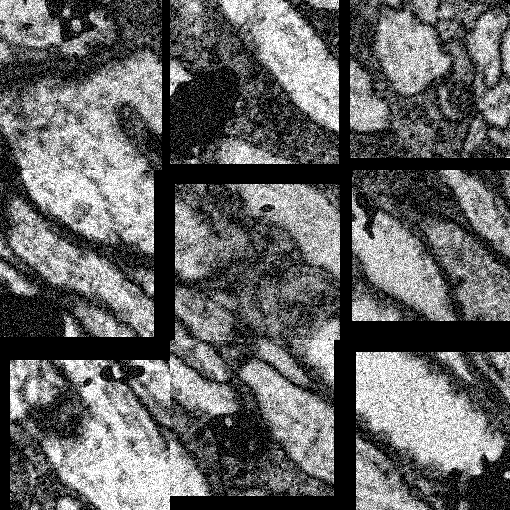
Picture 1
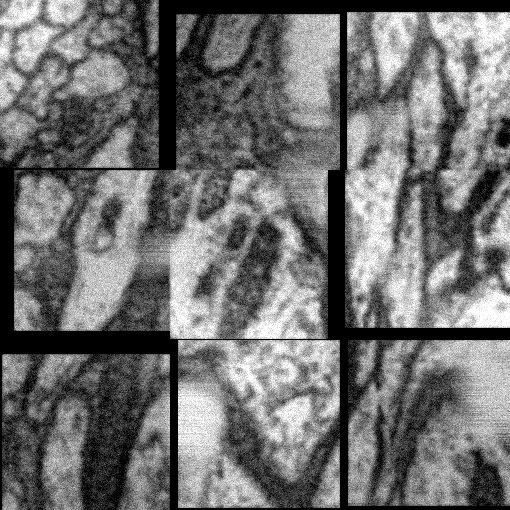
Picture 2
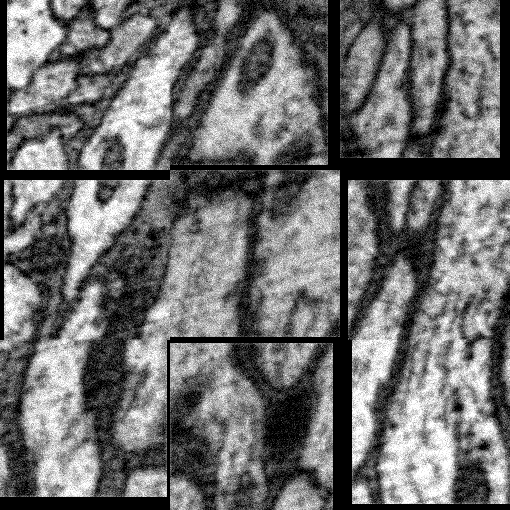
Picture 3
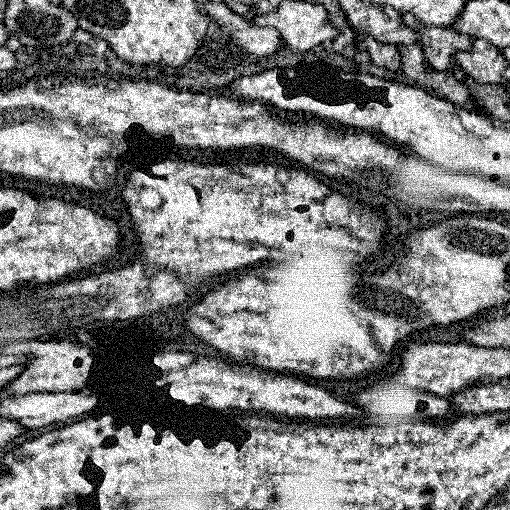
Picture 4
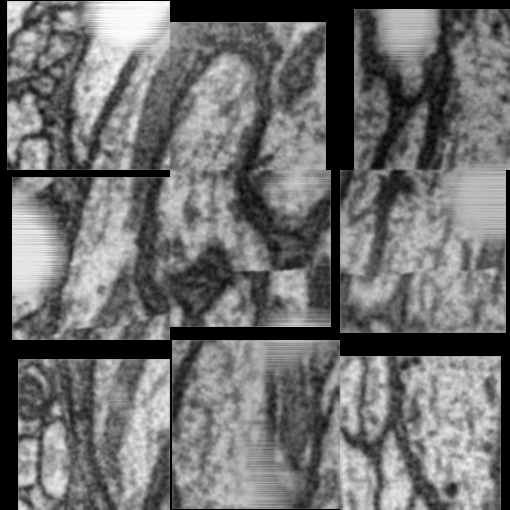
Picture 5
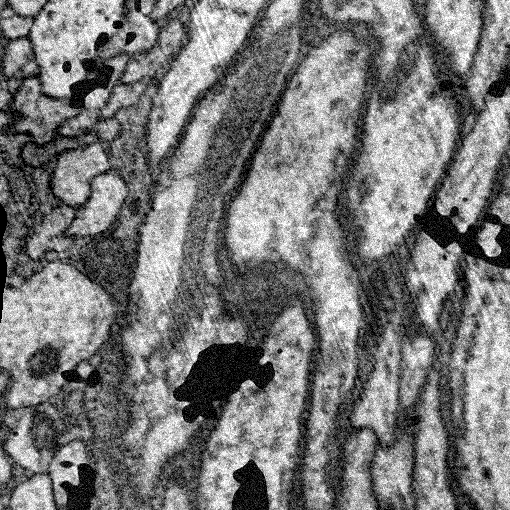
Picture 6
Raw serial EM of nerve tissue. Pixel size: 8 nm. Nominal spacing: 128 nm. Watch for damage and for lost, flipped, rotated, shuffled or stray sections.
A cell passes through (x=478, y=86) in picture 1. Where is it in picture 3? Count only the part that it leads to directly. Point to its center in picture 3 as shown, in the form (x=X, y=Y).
(x=59, y=79)

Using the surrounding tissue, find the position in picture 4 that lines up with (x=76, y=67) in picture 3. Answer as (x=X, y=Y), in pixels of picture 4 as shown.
(x=395, y=34)

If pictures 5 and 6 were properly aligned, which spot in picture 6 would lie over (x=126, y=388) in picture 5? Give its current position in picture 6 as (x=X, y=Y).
(x=137, y=426)

